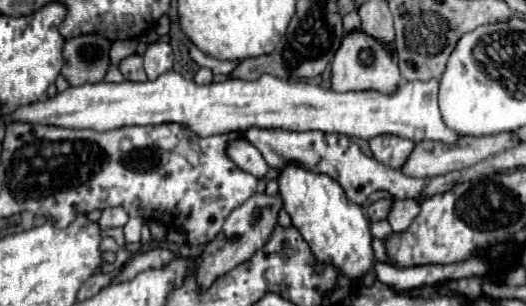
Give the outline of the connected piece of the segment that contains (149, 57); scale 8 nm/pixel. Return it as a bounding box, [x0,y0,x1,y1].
[145,43,173,79]

